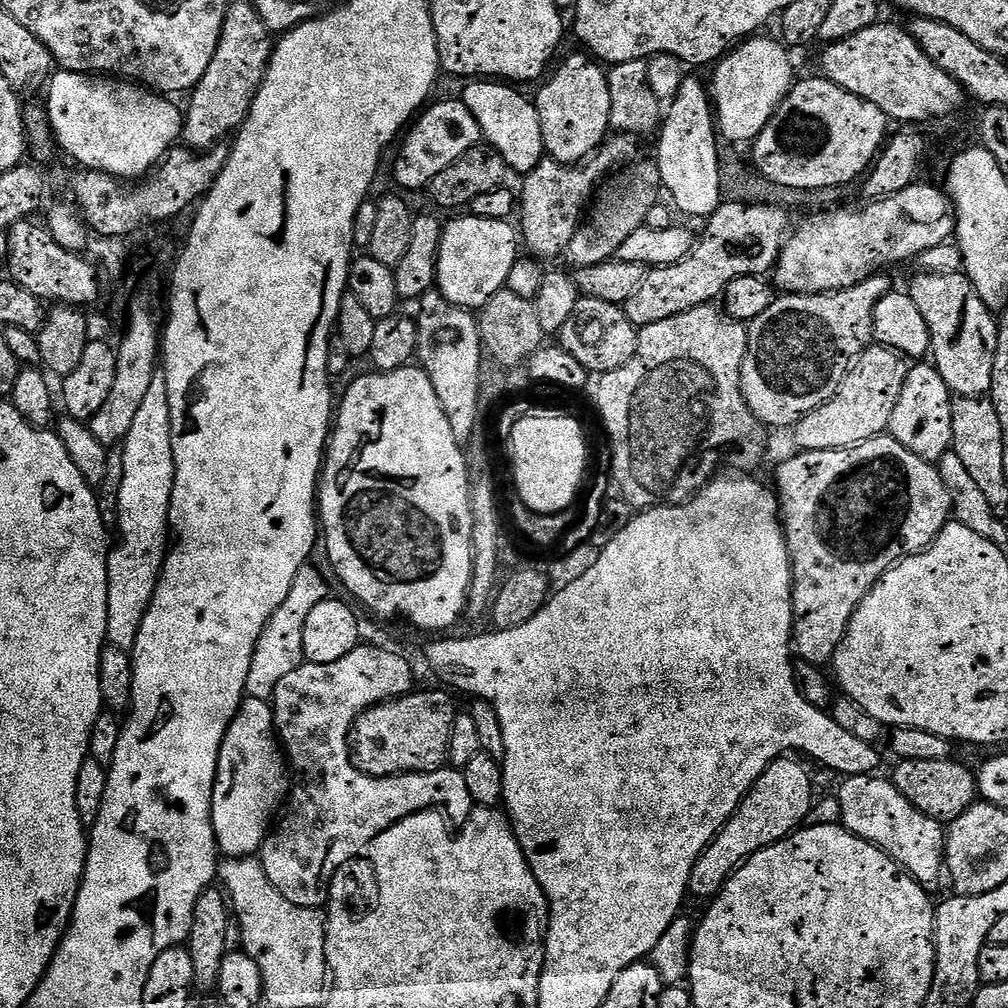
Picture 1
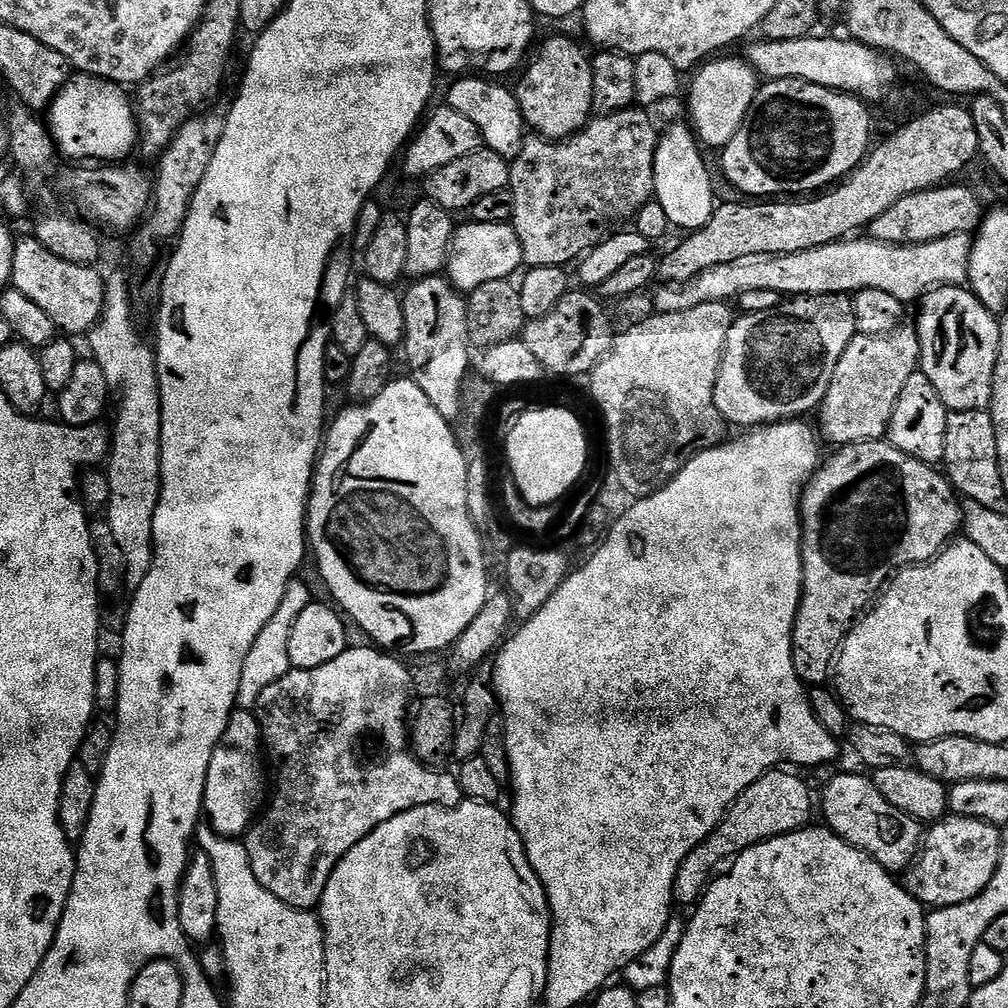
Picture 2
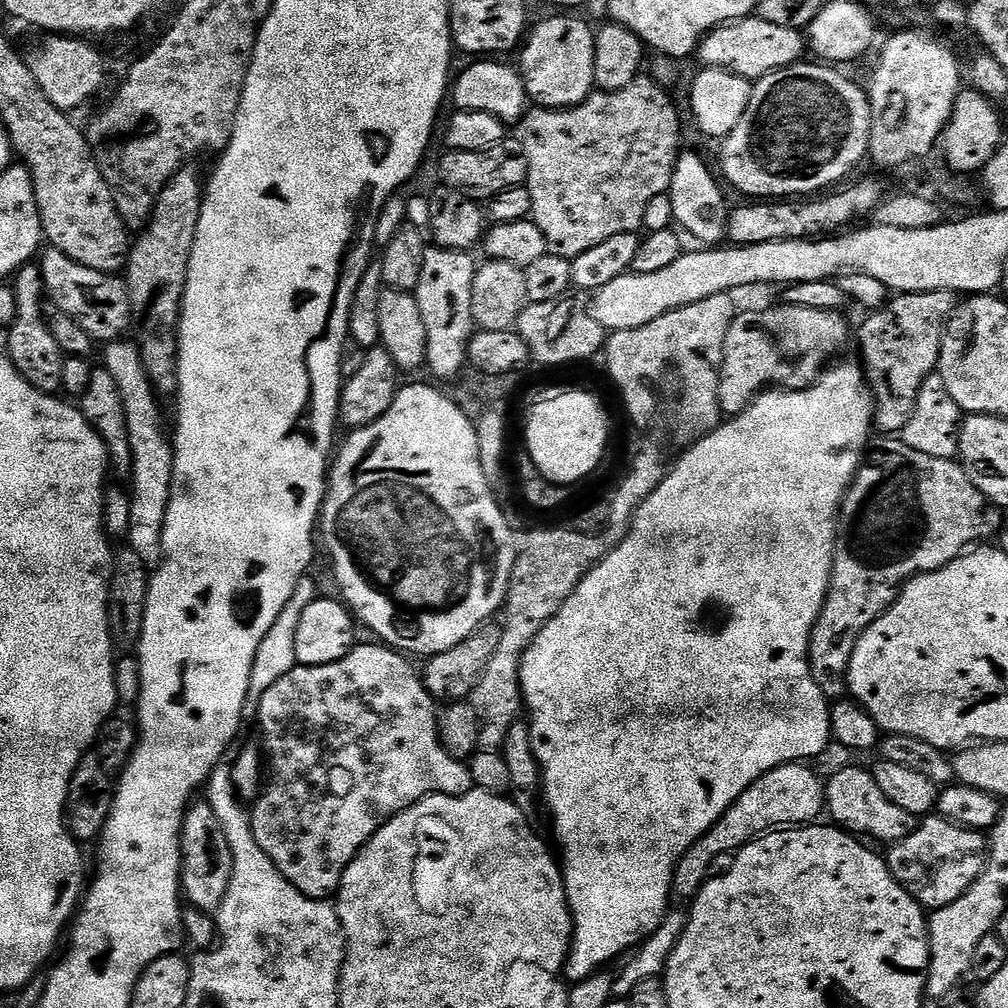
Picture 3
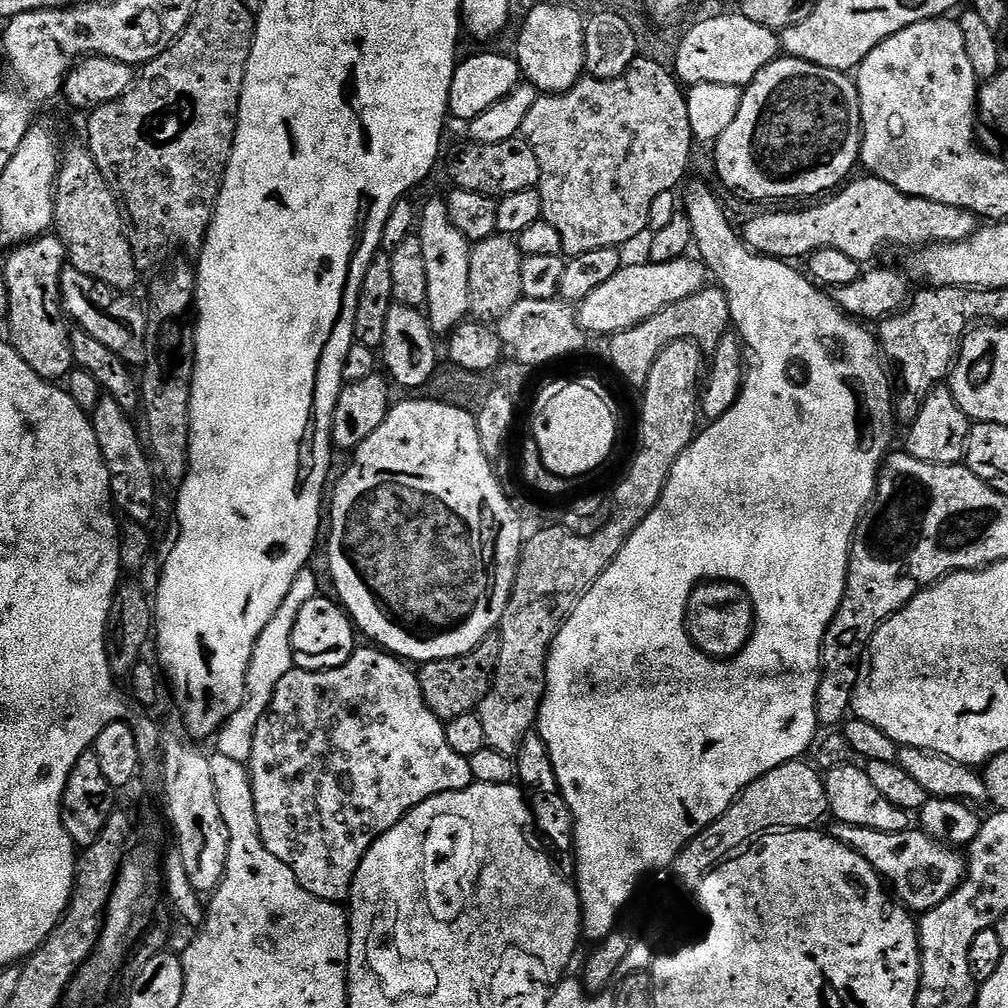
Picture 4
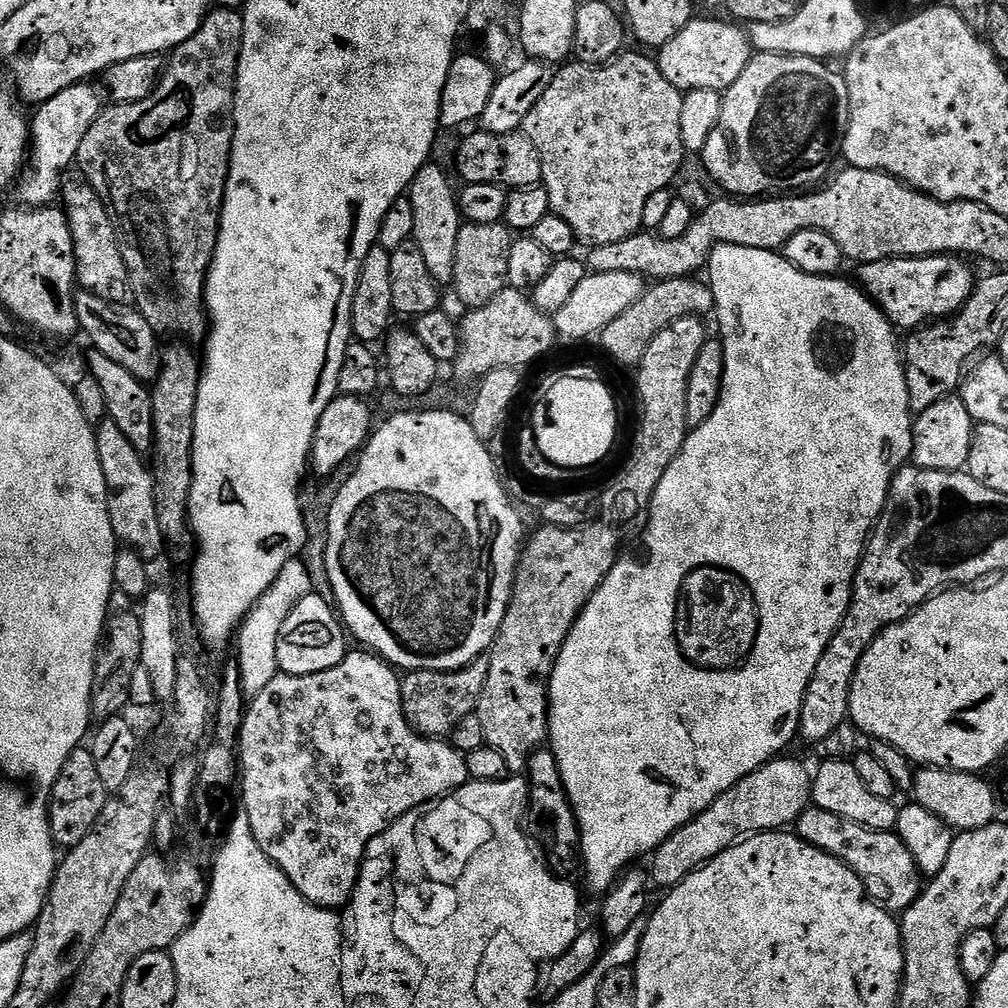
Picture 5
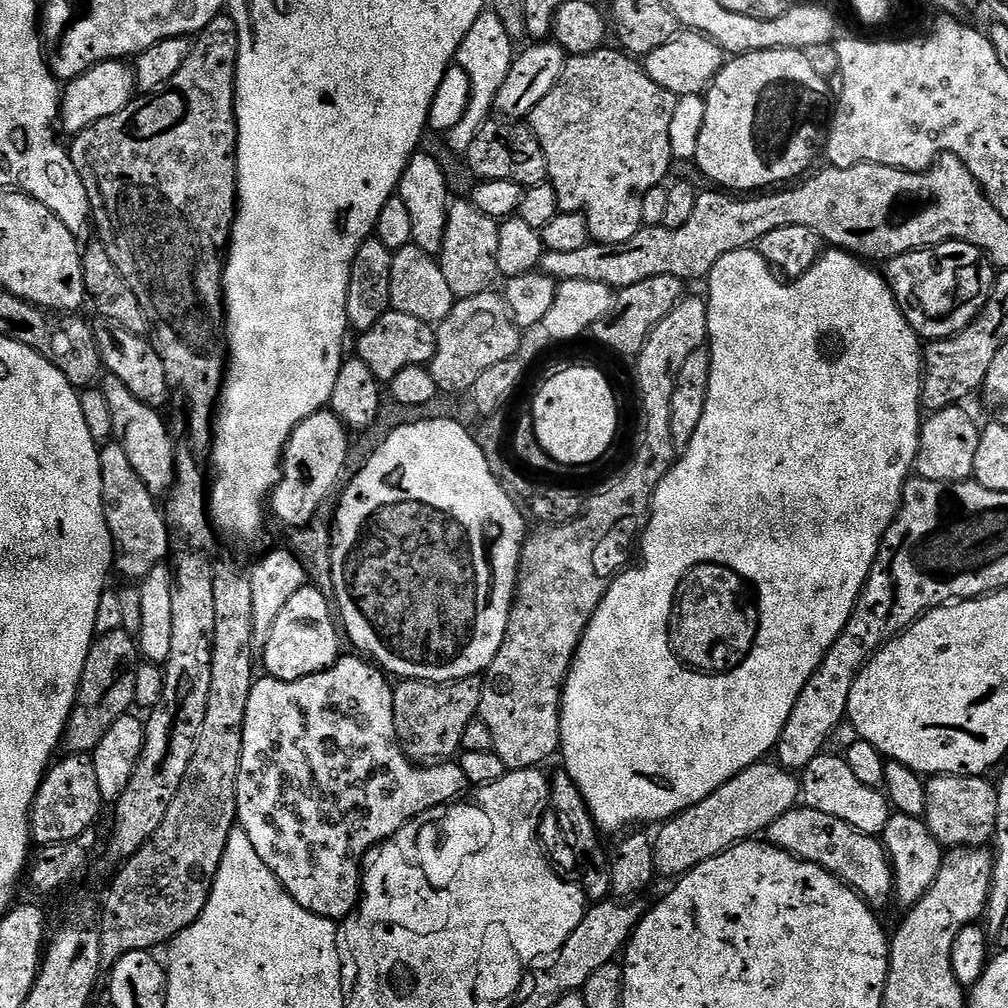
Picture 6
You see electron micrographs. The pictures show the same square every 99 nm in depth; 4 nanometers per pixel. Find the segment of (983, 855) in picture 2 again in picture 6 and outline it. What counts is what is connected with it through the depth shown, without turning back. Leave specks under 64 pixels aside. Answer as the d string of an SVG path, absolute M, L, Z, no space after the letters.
M797 806L769 826L766 840L775 848L786 850L800 860L814 862L830 874L839 876L873 909L881 910L887 906L888 900L890 904L893 899L896 878L892 874L892 862L888 859L883 843L877 837L868 836L850 826L850 822L842 822L842 818L822 814L822 810Z

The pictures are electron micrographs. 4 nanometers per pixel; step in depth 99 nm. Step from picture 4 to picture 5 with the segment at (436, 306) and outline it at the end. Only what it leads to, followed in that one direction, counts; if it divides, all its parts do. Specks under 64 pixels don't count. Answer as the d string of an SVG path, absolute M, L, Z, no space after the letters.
M435 162L424 165L406 193L410 206L414 206L414 234L412 240L422 250L422 258L437 284L451 285L454 274L454 253L458 246L458 230L462 223L457 189L452 189L448 176Z

